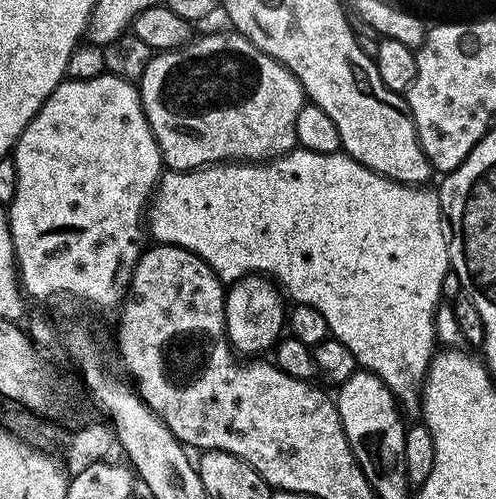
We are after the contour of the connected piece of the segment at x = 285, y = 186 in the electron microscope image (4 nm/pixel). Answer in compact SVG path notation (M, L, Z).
M294 149L285 155L268 161L226 161L214 163L208 167L199 167L196 171L166 170L155 192L155 198L147 211L147 231L158 244L170 243L172 247L182 247L194 251L211 270L217 272L222 284L232 285L247 275L264 275L273 280L286 296L293 298L294 304L311 305L327 321L329 334L343 341L351 353L355 353L358 368L369 371L381 379L394 396L398 404L416 408L423 390L425 375L429 372L429 363L433 360L438 346L435 321L438 304L443 296L441 286L443 277L451 270L449 265L449 240L447 227L441 213L441 196L436 190L418 189L413 185L395 183L384 179L367 169L350 155L338 153L315 153L304 149Z

